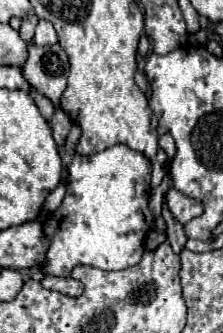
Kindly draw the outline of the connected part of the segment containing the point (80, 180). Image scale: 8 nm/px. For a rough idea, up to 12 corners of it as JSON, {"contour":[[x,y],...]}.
{"contour":[[122,143],[60,149],[66,199],[46,275],[140,263],[150,159]]}

